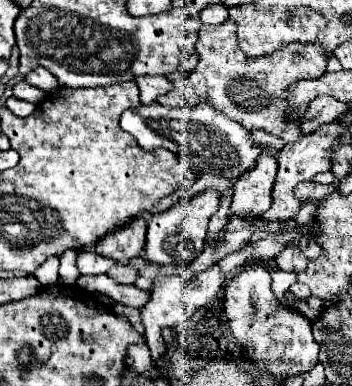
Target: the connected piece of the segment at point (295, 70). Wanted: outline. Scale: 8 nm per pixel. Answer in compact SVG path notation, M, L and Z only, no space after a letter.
M231 20L217 26L203 24L199 36L199 62L189 74L189 94L183 92L181 82L173 84L173 90L161 96L157 102L163 106L209 102L215 110L223 112L227 118L243 124L245 128L263 128L273 120L273 128L263 128L285 142L299 138L299 126L289 126L285 122L285 88L293 82L319 78L325 74L325 64L329 52L319 44L289 44L269 56L247 58L237 42L237 28Z

